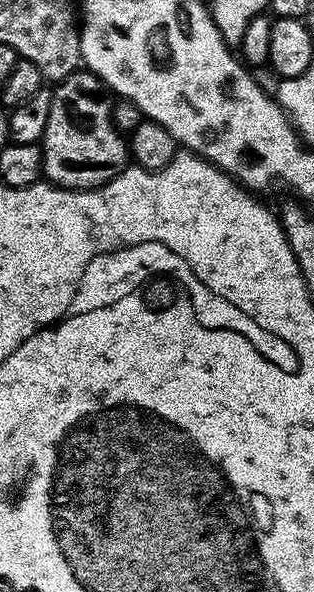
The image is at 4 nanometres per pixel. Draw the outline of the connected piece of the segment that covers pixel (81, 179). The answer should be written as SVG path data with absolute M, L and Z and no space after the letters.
M79 68L52 87L51 113L47 119L47 132L43 132L40 148L43 152L43 178L54 186L64 186L70 190L92 190L106 186L122 174L130 165L131 155L126 139L113 123L113 102L110 91L88 70Z

